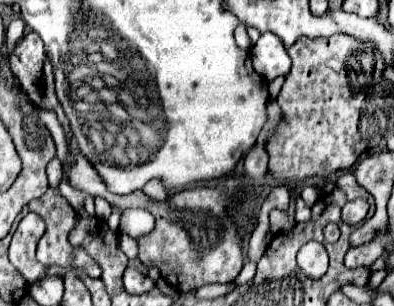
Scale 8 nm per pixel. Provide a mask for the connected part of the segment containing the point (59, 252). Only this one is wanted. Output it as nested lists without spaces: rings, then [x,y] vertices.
[[[49,188],[39,200],[33,200],[33,202],[25,206],[21,211],[21,219],[30,212],[35,212],[39,216],[43,216],[43,220],[47,224],[47,232],[43,234],[37,246],[38,261],[43,266],[57,265],[65,266],[65,268],[83,269],[89,276],[93,276],[93,278],[99,278],[101,276],[99,264],[93,258],[89,258],[89,254],[83,248],[77,248],[69,244],[67,234],[69,234],[69,230],[75,224],[75,210],[71,208],[71,204],[57,190]]]

